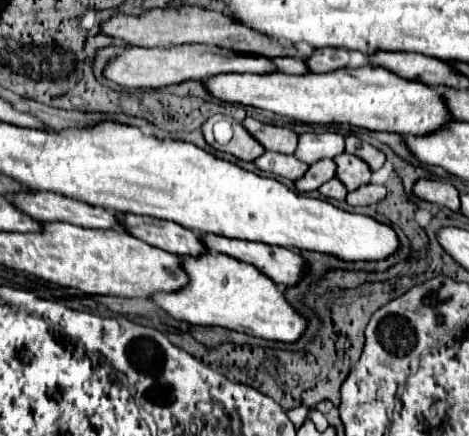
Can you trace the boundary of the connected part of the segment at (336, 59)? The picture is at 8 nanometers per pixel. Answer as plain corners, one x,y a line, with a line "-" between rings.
319,48
305,62
311,72
331,72
349,66
349,52
343,48

